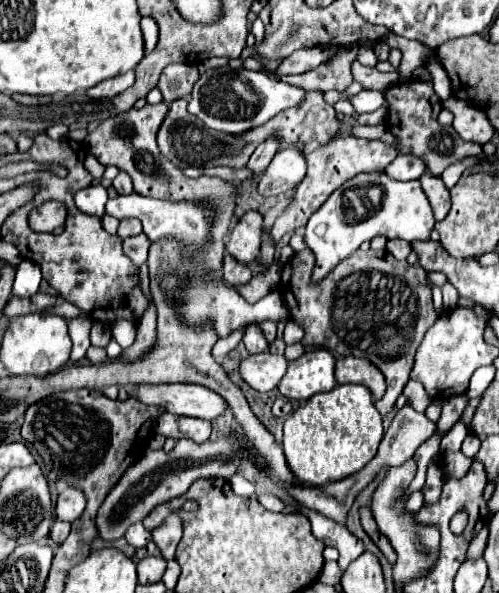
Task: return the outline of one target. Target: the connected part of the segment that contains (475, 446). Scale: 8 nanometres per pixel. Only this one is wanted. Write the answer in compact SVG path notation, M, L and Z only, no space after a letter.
M469 432L469 434L467 434L467 438L463 440L461 452L463 452L467 458L475 458L475 456L477 456L477 452L479 452L479 446L481 446L481 440L479 440L473 432Z

